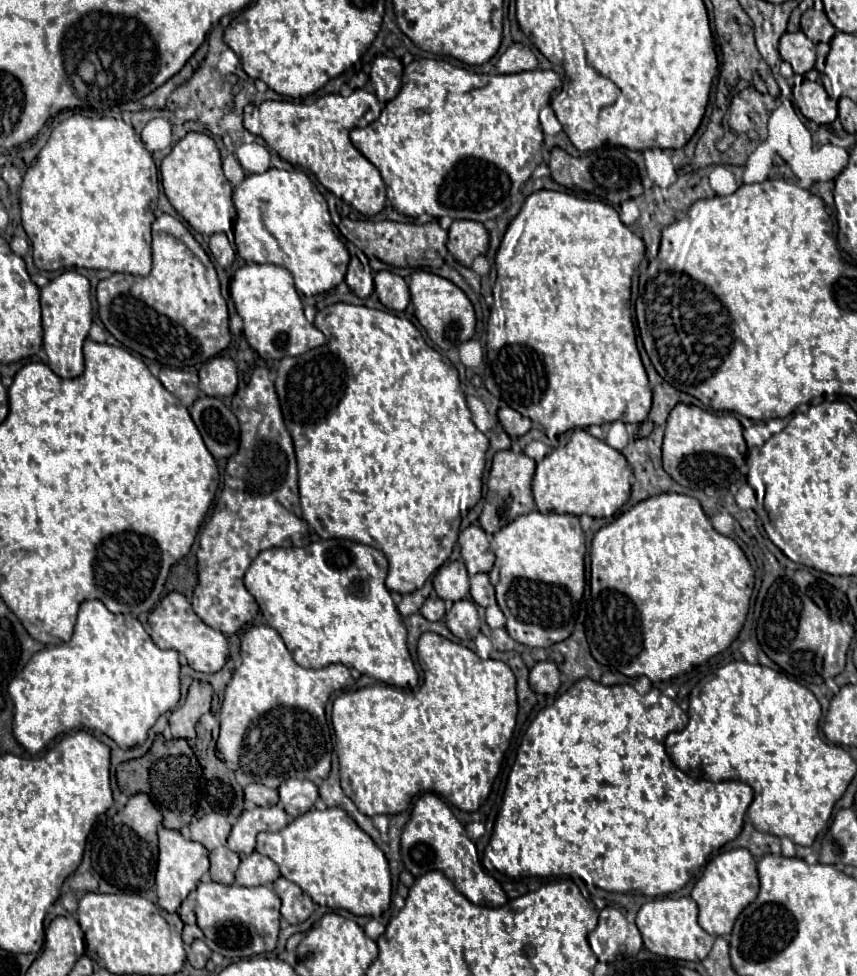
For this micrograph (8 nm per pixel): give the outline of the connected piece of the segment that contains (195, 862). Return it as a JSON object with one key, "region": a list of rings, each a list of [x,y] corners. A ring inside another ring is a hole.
{"region":[[[164,827],[158,831],[158,841],[160,841],[158,843],[160,857],[158,857],[158,871],[156,871],[158,905],[168,913],[176,913],[180,903],[188,897],[188,893],[198,885],[200,877],[208,871],[208,851],[204,845],[184,839],[180,831],[164,829]]]}

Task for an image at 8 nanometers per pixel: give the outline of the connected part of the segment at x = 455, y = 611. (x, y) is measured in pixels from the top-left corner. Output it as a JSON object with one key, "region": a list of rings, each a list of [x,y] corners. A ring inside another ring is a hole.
{"region":[[[460,599],[446,613],[446,627],[462,641],[470,641],[480,631],[480,617],[476,605],[468,599]]]}

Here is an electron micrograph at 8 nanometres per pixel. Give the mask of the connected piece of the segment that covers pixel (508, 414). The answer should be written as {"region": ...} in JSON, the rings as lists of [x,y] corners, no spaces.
{"region":[[[502,407],[502,409],[498,411],[498,419],[500,419],[504,431],[506,431],[512,439],[524,435],[524,433],[530,431],[530,427],[532,427],[532,423],[530,423],[528,417],[522,417],[518,411],[514,411],[514,409],[510,409],[510,407]]]}

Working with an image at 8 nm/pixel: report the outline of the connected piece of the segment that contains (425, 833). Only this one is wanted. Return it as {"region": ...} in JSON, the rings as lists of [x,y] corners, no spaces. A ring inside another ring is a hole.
{"region":[[[422,793],[414,803],[410,821],[402,831],[402,861],[406,869],[414,877],[434,869],[442,871],[454,883],[456,891],[460,891],[472,903],[484,907],[502,907],[508,903],[504,889],[492,875],[482,869],[482,865],[476,861],[476,853],[470,851],[470,845],[474,843],[468,839],[464,825],[454,817],[448,805],[434,793]]]}

